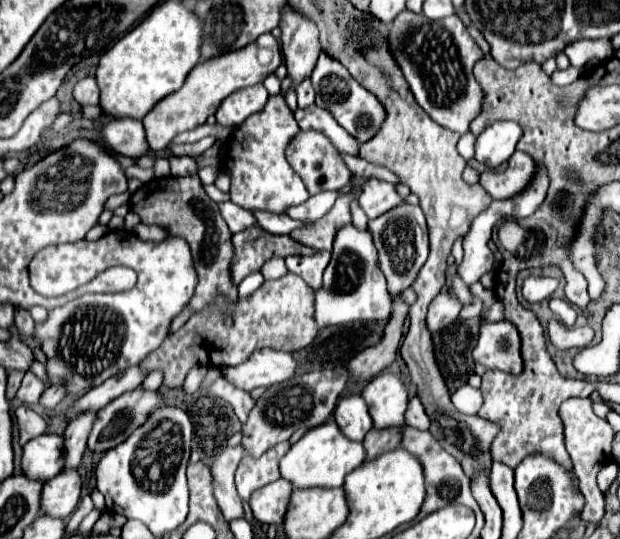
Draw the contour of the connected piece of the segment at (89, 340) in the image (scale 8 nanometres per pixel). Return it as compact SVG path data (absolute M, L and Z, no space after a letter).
M117 230L117 232L105 234L97 242L79 240L73 244L47 246L47 248L39 250L35 254L35 258L29 264L29 280L31 280L33 290L47 298L69 294L69 292L75 291L75 288L91 282L99 272L103 272L111 266L129 266L139 276L135 288L129 292L77 296L66 302L65 306L49 312L47 322L37 324L35 338L39 342L43 342L43 352L49 356L49 362L47 362L49 378L53 384L65 384L71 394L81 394L93 386L103 384L107 378L127 370L129 366L137 366L147 354L157 350L169 334L171 320L189 304L189 300L195 292L195 286L197 286L197 272L193 268L189 244L179 236L167 236L161 242L143 242L133 232Z

